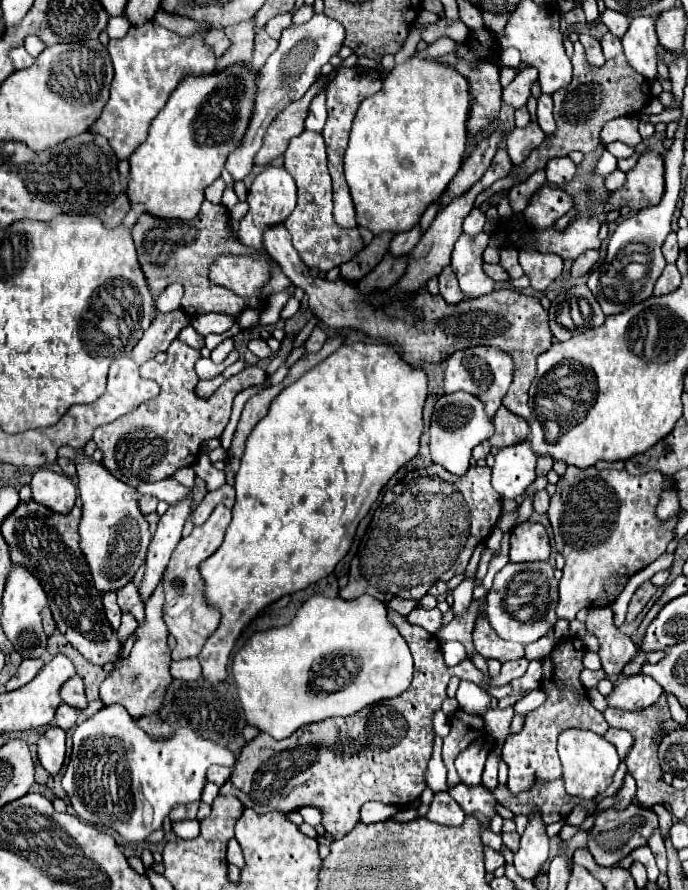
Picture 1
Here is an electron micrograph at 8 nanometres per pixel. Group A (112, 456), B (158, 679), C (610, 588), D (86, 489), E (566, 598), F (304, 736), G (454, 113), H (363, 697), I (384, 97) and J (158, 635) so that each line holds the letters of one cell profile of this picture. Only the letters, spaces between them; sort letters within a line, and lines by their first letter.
A
B J
C E
D
F
G I
H

